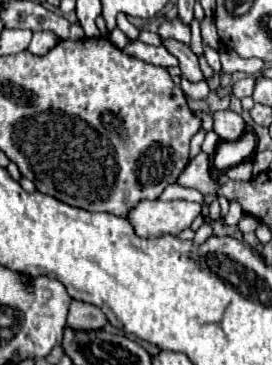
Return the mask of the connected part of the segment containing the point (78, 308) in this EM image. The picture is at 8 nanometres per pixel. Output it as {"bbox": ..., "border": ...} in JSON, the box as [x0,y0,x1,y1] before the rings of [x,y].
{"bbox":[68,300,106,330],"border":[[[72,300],[68,312],[68,324],[74,330],[100,330],[106,324],[106,316],[94,304],[86,304],[80,300]]]}

